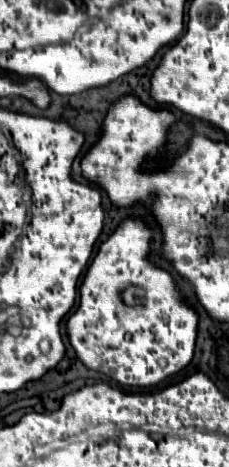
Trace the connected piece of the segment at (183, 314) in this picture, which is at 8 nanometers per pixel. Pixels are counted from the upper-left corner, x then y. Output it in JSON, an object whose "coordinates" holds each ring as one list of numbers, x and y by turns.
{"coordinates":[[130,217,118,225,108,241,100,245,100,251,88,267,84,283,80,285,78,311,72,313,66,327,76,355,86,367,108,375,120,385,146,387,160,383,190,363,196,345,198,319,198,309,184,299,178,281,168,269,162,269,152,261,150,227,144,221]]}

